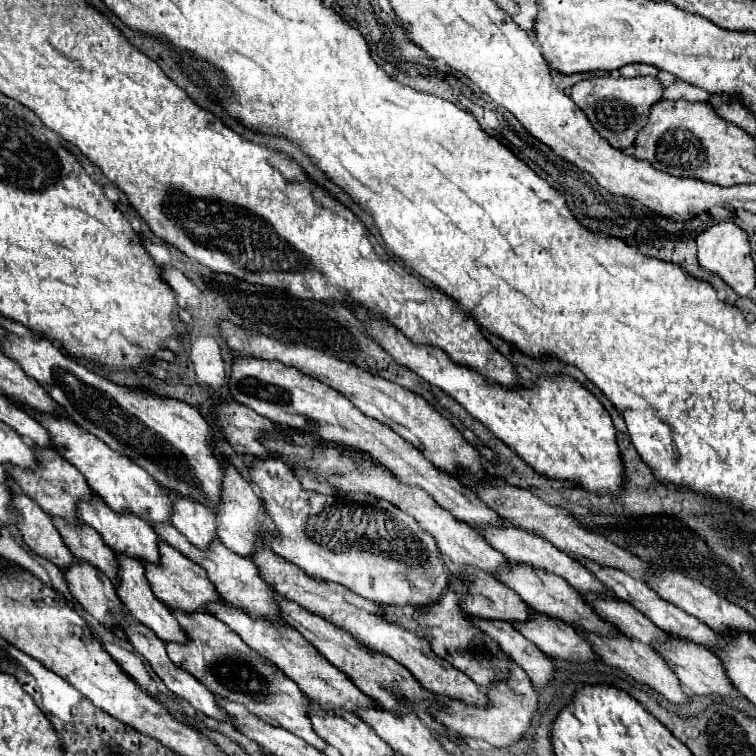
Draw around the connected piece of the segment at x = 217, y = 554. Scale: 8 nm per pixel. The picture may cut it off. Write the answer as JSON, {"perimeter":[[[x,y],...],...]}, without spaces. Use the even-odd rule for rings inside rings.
{"perimeter":[[[170,523],[168,525],[160,525],[160,529],[156,529],[156,533],[158,533],[158,537],[164,543],[172,545],[174,549],[180,549],[180,553],[186,553],[190,561],[196,561],[200,567],[204,567],[206,573],[208,573],[208,579],[214,583],[218,595],[224,601],[228,601],[232,605],[240,605],[252,617],[270,617],[270,619],[278,621],[276,603],[274,603],[278,593],[272,591],[272,587],[266,581],[262,581],[260,573],[256,571],[256,565],[248,557],[236,557],[236,553],[232,553],[228,547],[224,547],[220,539],[212,541],[212,545],[208,547],[208,553],[204,553],[204,551],[196,549],[188,539],[184,539]]]}

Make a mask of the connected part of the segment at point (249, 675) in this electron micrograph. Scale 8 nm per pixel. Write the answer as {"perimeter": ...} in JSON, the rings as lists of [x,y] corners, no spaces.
{"perimeter":[[[170,609],[170,613],[176,617],[184,633],[188,635],[188,643],[166,643],[168,657],[192,673],[198,681],[202,681],[214,695],[242,703],[250,713],[260,717],[262,721],[282,727],[298,737],[302,737],[312,747],[324,751],[326,743],[322,737],[316,735],[312,729],[310,717],[308,717],[308,697],[296,687],[296,683],[286,677],[276,665],[272,665],[268,659],[260,657],[256,651],[252,651],[228,625],[214,619],[208,613],[176,613],[176,609]]]}

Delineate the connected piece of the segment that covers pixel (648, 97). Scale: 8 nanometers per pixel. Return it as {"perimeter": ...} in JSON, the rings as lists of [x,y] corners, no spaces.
{"perimeter":[[[604,75],[604,77],[592,77],[586,81],[580,81],[572,87],[572,101],[586,113],[588,121],[592,127],[616,149],[628,149],[634,145],[636,135],[640,129],[644,129],[644,113],[648,121],[650,107],[656,105],[664,95],[664,85],[656,77],[634,77],[634,79],[624,79],[624,77],[614,77]]]}

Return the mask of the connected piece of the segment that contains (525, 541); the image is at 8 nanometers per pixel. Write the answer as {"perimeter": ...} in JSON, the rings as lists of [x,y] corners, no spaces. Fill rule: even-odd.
{"perimeter":[[[504,521],[504,529],[476,529],[486,541],[488,545],[492,545],[494,549],[500,549],[500,553],[504,553],[504,557],[508,557],[510,561],[518,561],[518,563],[528,563],[528,565],[534,565],[534,567],[540,567],[540,569],[546,569],[548,573],[554,573],[554,575],[560,575],[564,577],[576,591],[582,591],[582,593],[610,593],[586,567],[582,567],[578,561],[574,561],[572,557],[568,557],[566,553],[560,553],[560,549],[556,549],[554,545],[548,545],[548,541],[544,541],[542,537],[536,537],[534,533],[526,531],[526,529],[520,529],[516,525],[512,525],[510,521]]]}

